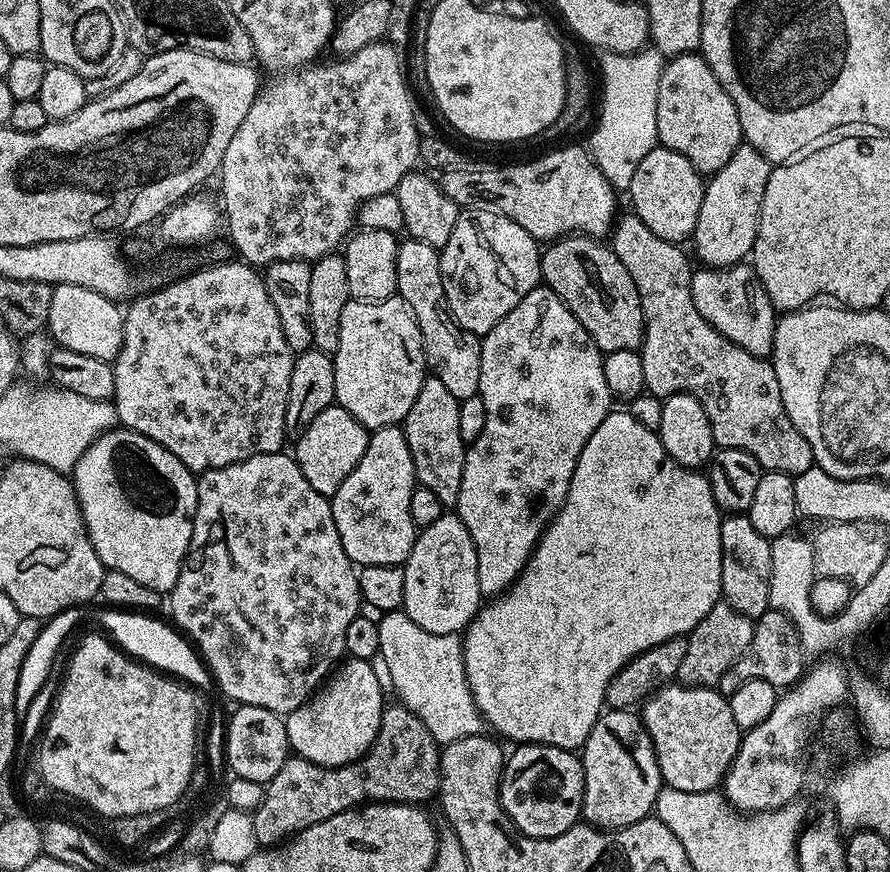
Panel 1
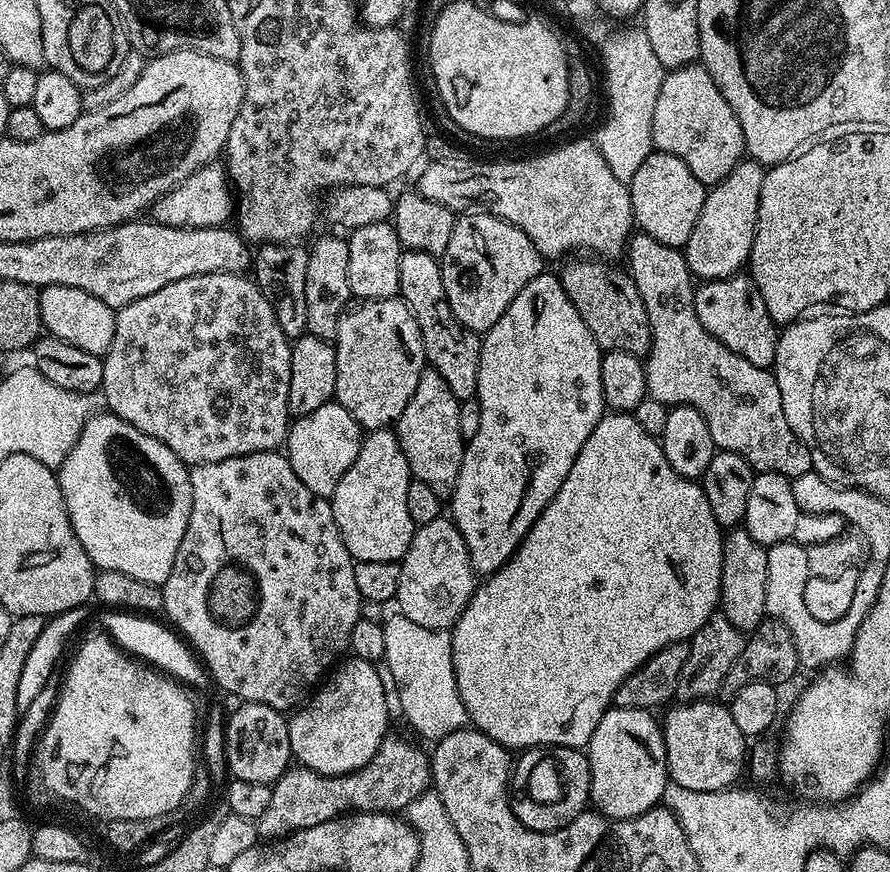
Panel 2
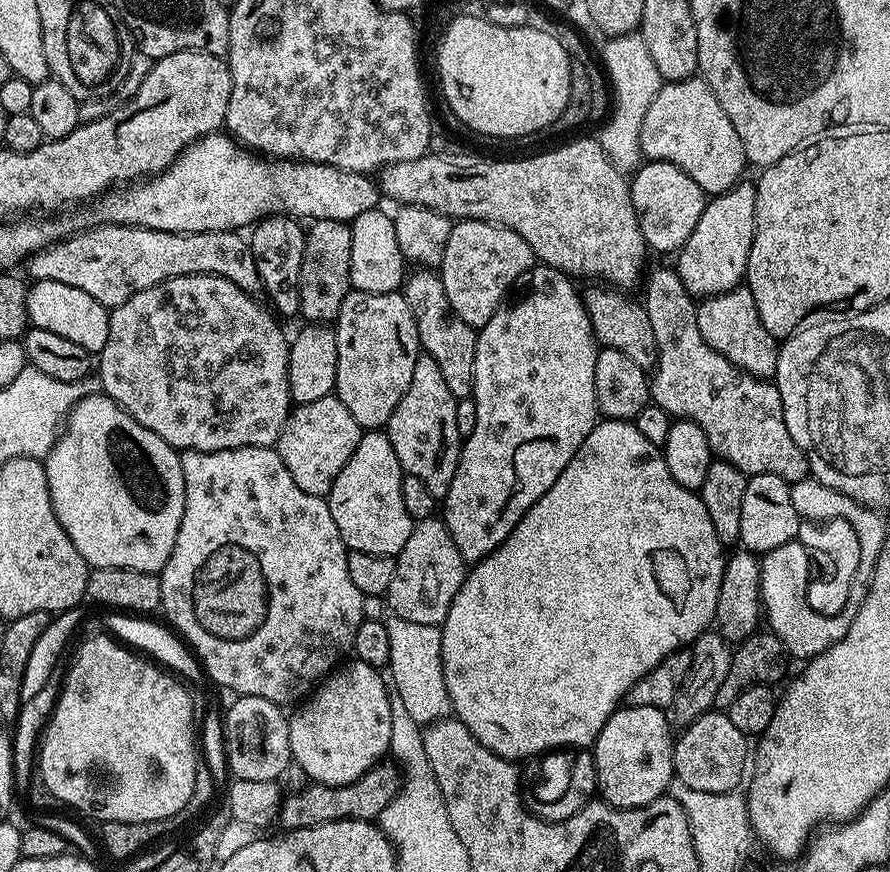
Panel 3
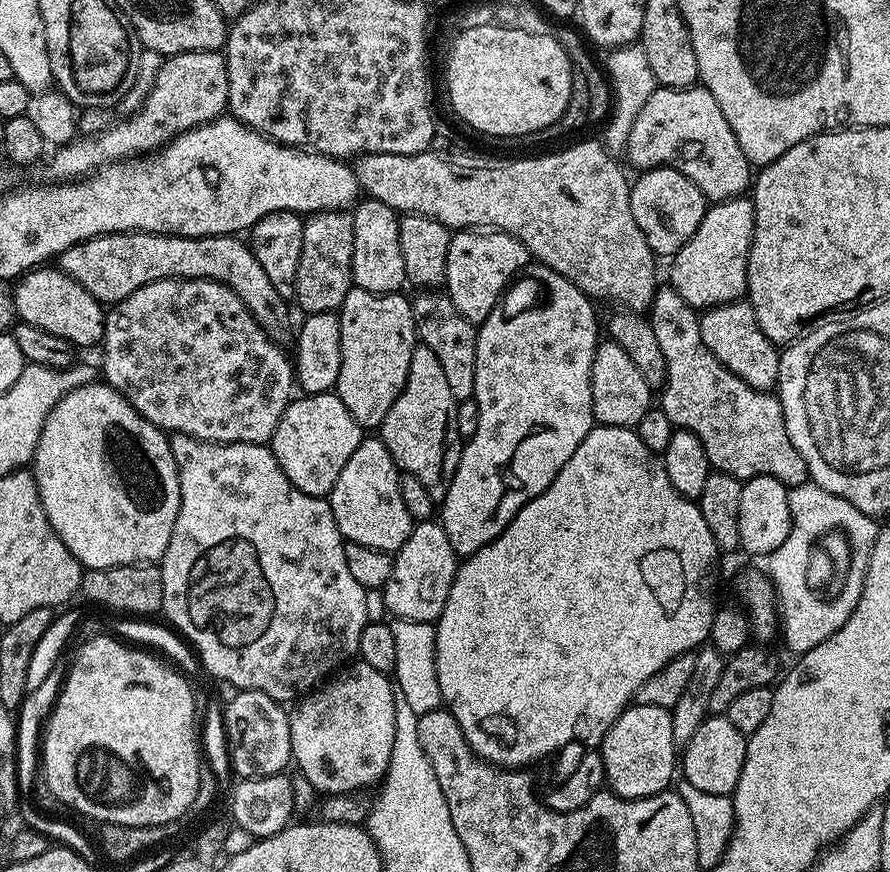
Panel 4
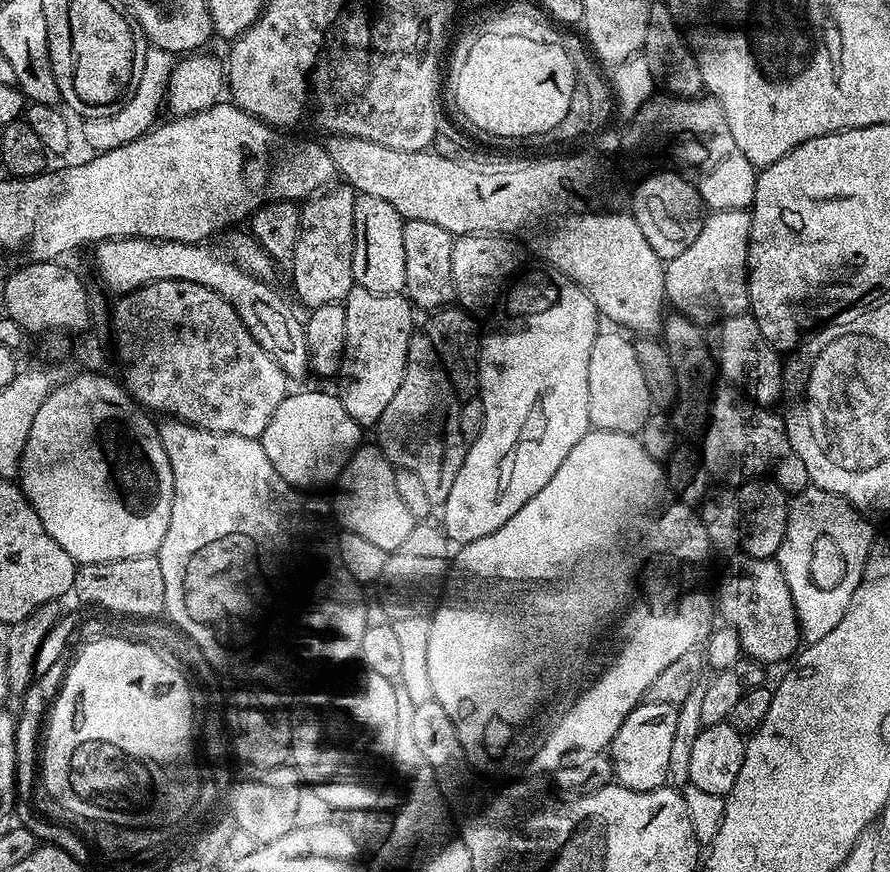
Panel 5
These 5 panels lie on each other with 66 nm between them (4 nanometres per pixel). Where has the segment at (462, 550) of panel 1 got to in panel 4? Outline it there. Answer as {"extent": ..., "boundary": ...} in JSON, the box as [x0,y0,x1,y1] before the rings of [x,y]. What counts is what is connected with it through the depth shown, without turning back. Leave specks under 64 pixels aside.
{"extent":[384,519,458,624],"boundary":[[[435,519],[417,523],[406,542],[394,553],[392,573],[384,583],[384,604],[398,620],[413,620],[431,624],[440,619],[456,577],[458,557],[443,524]]]}

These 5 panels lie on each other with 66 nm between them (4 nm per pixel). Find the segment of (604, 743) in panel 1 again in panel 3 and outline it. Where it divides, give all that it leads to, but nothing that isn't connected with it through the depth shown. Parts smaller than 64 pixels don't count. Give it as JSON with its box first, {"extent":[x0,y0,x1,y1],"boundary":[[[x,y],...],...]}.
{"extent":[594,706,674,808],"boundary":[[[654,706],[617,707],[594,745],[596,787],[605,804],[614,808],[641,808],[669,791],[674,780],[674,731],[665,709]]]}

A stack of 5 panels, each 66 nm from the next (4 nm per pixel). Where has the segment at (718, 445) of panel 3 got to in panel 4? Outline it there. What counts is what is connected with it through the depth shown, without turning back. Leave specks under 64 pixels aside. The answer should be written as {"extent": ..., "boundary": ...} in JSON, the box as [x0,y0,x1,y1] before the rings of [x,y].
{"extent":[650,286,810,489],"boundary":[[[660,286],[657,287],[656,296],[652,299],[650,319],[654,334],[658,338],[658,347],[662,350],[662,354],[666,354],[666,378],[664,379],[664,387],[659,389],[658,392],[658,406],[666,414],[666,418],[670,418],[673,429],[694,433],[698,442],[702,442],[702,450],[706,450],[706,458],[713,469],[717,472],[730,474],[738,481],[743,482],[755,476],[773,476],[789,489],[799,484],[809,483],[810,477],[806,462],[802,458],[802,454],[798,454],[798,450],[794,450],[794,442],[790,442],[790,434],[786,434],[786,422],[784,421],[784,411],[780,405],[779,395],[772,392],[759,392],[750,386],[746,386],[746,382],[742,382],[742,378],[730,374],[730,370],[726,370],[726,366],[722,366],[722,362],[718,362],[718,358],[714,358],[714,354],[710,354],[710,350],[706,350],[706,342],[702,342],[700,316],[697,309],[691,308],[686,302],[686,298],[682,298],[682,294],[678,294],[671,286]]]}

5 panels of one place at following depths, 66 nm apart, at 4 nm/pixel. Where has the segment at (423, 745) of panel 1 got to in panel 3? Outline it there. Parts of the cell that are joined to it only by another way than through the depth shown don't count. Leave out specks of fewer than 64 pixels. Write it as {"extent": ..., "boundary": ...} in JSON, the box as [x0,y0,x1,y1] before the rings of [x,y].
{"extent":[278,762,402,829],"boundary":[[[381,762],[371,768],[366,775],[346,786],[326,786],[309,783],[309,788],[296,792],[293,796],[285,795],[280,805],[278,824],[281,829],[309,828],[335,820],[370,820],[375,821],[390,806],[390,802],[400,792],[402,772],[395,763]]]}

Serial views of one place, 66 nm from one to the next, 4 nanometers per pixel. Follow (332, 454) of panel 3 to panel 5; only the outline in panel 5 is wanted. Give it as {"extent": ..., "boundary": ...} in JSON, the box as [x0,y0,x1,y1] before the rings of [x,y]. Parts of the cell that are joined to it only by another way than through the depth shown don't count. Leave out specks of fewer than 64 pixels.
{"extent":[258,391,362,489],"boundary":[[[289,391],[288,397],[280,403],[278,410],[270,418],[266,430],[258,438],[262,450],[266,450],[266,458],[270,458],[270,466],[282,474],[282,478],[294,489],[328,488],[339,481],[350,458],[362,443],[362,429],[350,414],[346,414],[346,406],[342,406],[339,395],[328,392],[296,392]]]}

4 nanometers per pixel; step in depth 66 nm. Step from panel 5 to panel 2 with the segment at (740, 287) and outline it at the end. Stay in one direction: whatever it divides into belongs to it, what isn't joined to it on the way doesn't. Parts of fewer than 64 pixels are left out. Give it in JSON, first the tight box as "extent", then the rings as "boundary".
{"extent":[682,158,765,282],"boundary":[[[744,158],[730,170],[730,174],[726,174],[726,178],[722,178],[722,182],[707,189],[702,214],[698,214],[698,222],[694,222],[694,234],[690,234],[682,249],[693,277],[704,282],[721,280],[737,275],[747,265],[754,246],[765,171],[765,165],[757,160]]]}

